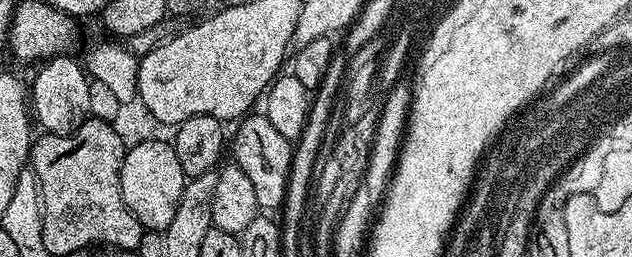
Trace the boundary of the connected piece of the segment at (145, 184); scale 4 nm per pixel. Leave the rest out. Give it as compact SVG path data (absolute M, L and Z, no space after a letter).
M148 139L125 150L120 170L120 188L130 213L138 217L140 224L149 232L163 233L170 221L174 221L174 209L178 209L178 197L182 197L186 176L182 161L178 161L175 146L171 142L163 143L160 139Z

